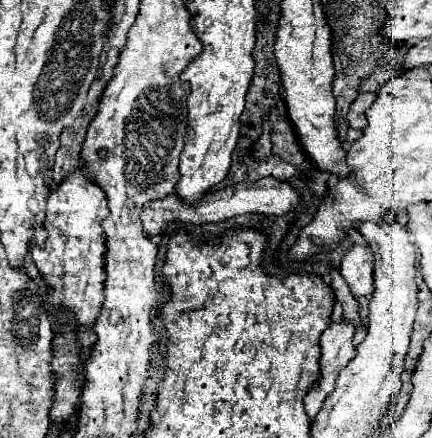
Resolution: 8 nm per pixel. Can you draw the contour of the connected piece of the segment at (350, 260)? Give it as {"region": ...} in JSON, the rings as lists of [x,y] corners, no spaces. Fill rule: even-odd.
{"region":[[[353,246],[341,260],[341,276],[347,280],[355,298],[373,294],[373,256],[367,252],[365,246]]]}

